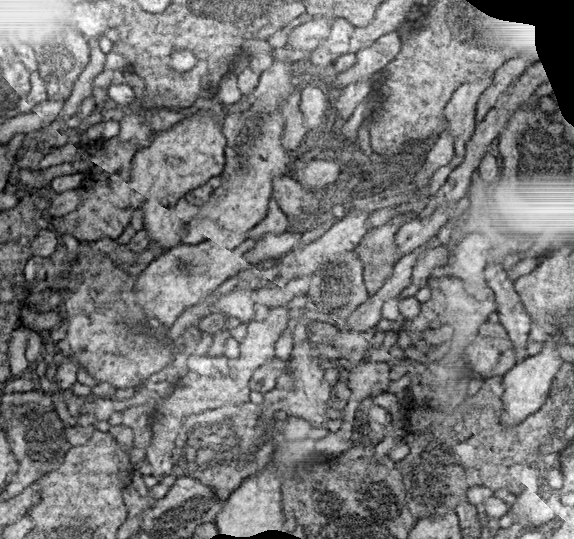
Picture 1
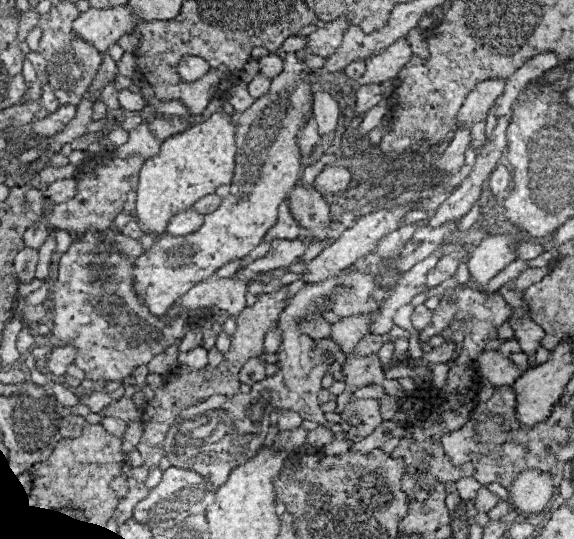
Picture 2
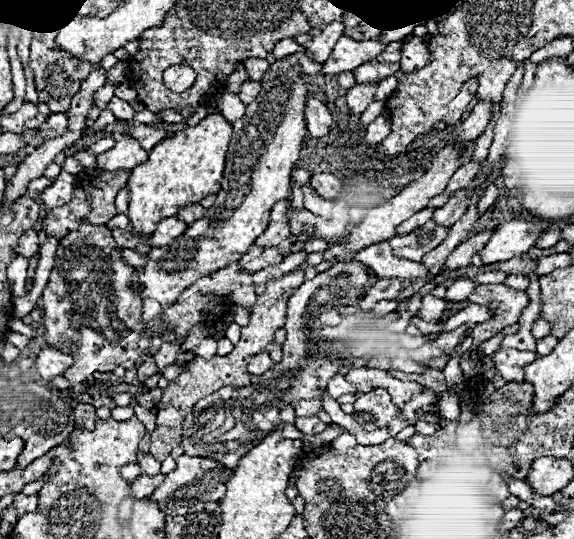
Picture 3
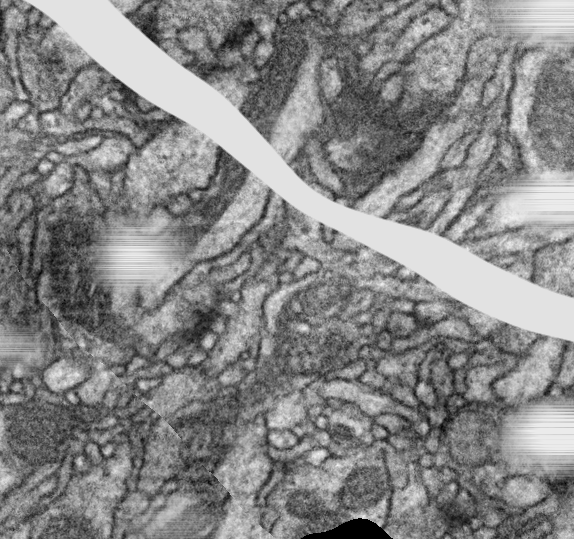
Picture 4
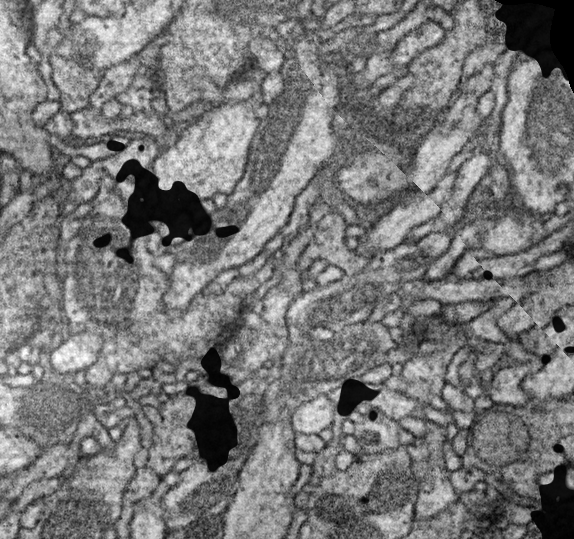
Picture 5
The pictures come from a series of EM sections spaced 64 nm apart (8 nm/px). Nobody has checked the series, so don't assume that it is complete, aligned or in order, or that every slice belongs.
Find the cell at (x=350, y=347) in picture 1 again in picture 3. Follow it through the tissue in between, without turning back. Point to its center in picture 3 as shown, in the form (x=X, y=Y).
(x=386, y=307)

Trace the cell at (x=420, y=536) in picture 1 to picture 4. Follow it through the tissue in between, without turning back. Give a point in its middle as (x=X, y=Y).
(x=407, y=506)

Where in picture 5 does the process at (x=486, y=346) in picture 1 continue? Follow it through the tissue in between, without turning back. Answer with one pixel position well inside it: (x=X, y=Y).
(x=507, y=390)

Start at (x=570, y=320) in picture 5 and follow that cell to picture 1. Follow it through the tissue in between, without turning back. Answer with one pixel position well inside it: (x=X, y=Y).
(x=526, y=389)

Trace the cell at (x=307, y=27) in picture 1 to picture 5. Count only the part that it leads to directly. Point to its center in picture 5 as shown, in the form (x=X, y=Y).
(x=337, y=12)

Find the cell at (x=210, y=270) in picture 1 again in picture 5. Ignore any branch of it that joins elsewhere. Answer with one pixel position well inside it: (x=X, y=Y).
(x=298, y=137)

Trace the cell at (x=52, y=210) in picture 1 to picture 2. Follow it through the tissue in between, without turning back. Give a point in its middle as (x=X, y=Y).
(x=60, y=192)

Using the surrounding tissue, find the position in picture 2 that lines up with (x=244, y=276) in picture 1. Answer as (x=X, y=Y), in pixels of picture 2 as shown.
(x=234, y=268)

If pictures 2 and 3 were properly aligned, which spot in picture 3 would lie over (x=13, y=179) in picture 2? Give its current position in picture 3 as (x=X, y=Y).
(x=2, y=188)

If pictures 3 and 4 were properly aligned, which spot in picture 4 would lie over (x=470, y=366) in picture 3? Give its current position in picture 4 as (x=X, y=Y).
(x=439, y=381)

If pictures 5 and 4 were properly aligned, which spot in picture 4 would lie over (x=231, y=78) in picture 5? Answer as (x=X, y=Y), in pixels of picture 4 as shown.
(x=225, y=40)

